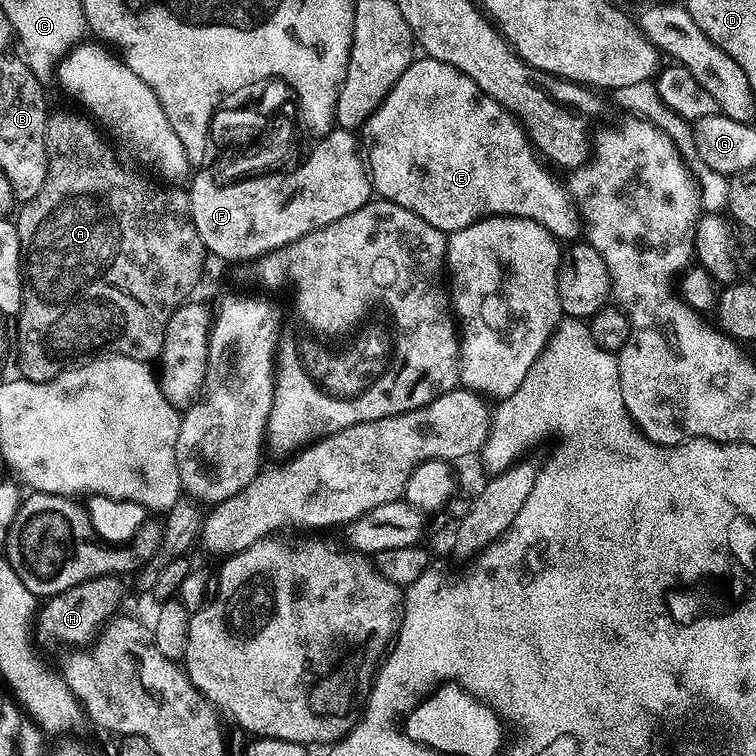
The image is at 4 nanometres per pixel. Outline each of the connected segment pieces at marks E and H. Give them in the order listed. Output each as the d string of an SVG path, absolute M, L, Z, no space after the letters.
M425 55L413 59L412 65L405 70L402 78L398 78L398 82L390 90L390 94L386 94L386 98L378 106L378 110L374 110L374 114L370 114L370 118L364 123L362 148L366 153L368 177L372 179L373 193L381 200L389 200L414 214L418 214L418 218L426 218L426 222L430 222L430 226L434 226L442 233L457 232L474 222L486 219L488 216L517 216L518 218L530 218L534 222L538 222L538 226L542 226L560 242L572 242L579 237L576 236L579 232L581 235L580 211L577 210L572 195L568 193L565 181L563 179L559 180L555 176L557 173L538 155L530 139L528 128L517 120L511 112L505 110L501 104L494 102L494 98L487 96L473 80L466 78L466 74L462 74L462 70L454 70L454 66L446 66L446 62L438 62L434 58Z
M119 575L99 576L82 582L56 596L49 596L39 605L34 632L52 644L88 644L100 636L102 629L117 615L124 600L124 584Z

